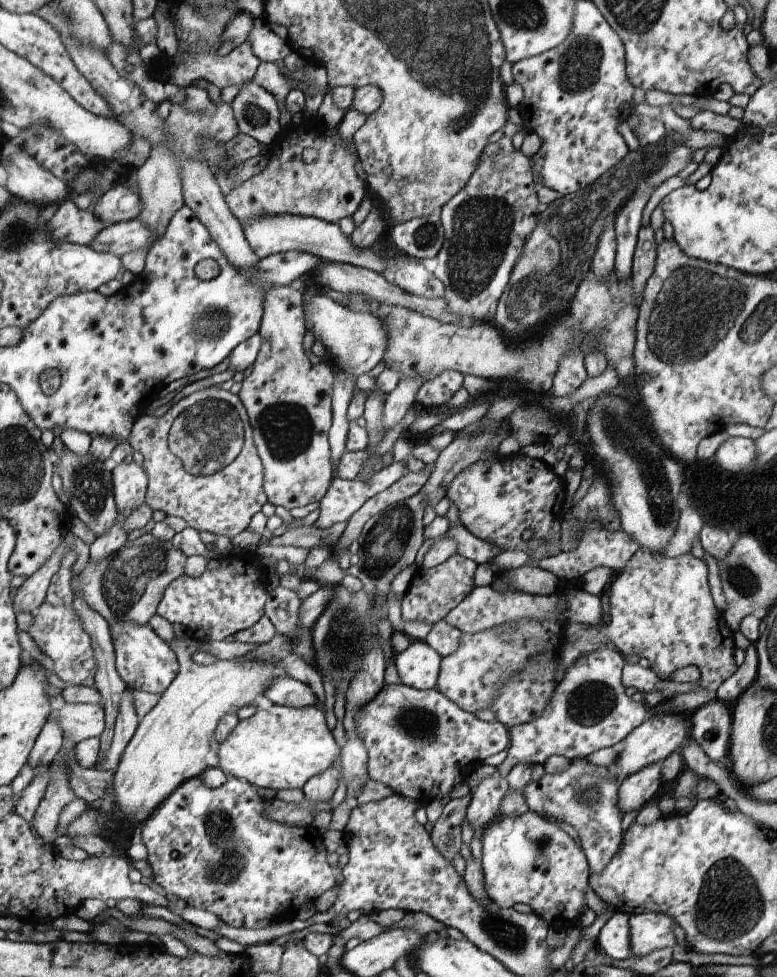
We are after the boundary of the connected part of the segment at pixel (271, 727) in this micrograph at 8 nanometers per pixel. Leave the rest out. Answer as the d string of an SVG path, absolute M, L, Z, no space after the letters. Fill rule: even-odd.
M273 705L267 710L258 708L253 717L240 721L229 737L219 746L220 768L228 770L238 779L244 779L252 785L272 790L303 788L303 786L320 773L332 767L334 760L342 750L338 747L332 731L326 725L324 714L315 705L294 708L284 705Z

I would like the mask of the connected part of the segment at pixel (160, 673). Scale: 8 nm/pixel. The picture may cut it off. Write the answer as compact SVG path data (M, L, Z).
M121 621L110 627L115 652L115 667L128 688L161 695L178 676L179 661L172 647L148 625Z

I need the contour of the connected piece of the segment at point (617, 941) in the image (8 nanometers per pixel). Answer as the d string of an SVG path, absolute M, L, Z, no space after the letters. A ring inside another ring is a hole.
M614 912L601 928L596 948L605 955L620 960L631 956L630 915Z

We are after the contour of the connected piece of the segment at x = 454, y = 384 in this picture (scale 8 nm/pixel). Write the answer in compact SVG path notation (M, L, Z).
M445 371L435 379L419 386L415 403L419 406L442 406L463 386L465 375L458 371Z

